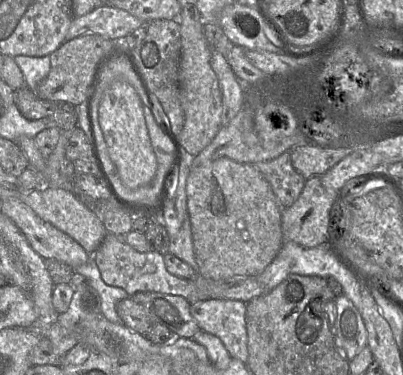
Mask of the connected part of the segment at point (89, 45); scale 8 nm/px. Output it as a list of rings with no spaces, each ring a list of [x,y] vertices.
[[[87,34],[67,40],[50,54],[50,71],[38,85],[36,95],[43,100],[66,103],[77,107],[86,102],[92,95],[101,68],[117,56],[124,57],[129,64],[133,65],[133,56],[128,49],[103,36]]]

